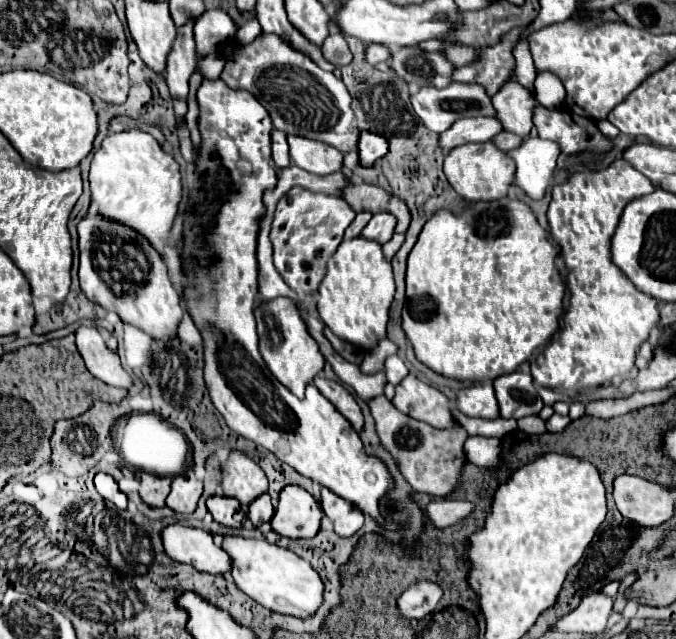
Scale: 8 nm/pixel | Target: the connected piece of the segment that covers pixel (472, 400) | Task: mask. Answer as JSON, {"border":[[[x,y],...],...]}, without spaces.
{"border":[[[479,382],[457,392],[457,408],[467,416],[495,420],[499,418],[499,406],[491,382]]]}

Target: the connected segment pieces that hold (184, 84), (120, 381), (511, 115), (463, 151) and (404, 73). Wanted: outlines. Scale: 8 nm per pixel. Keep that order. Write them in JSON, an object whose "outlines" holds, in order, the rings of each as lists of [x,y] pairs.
{"outlines":[[[[185,24],[177,32],[165,72],[165,80],[173,98],[187,102],[189,78],[195,72],[195,68],[197,68],[197,56],[193,24]]],[[[77,332],[77,350],[83,356],[89,372],[93,372],[101,382],[125,390],[133,386],[133,380],[123,370],[119,356],[107,350],[99,332]]],[[[517,82],[505,84],[493,96],[493,108],[497,110],[497,120],[505,126],[505,132],[513,132],[521,138],[529,136],[533,128],[533,108],[537,100],[533,94]]],[[[493,142],[463,144],[463,146],[453,148],[445,156],[443,170],[445,170],[445,176],[447,176],[449,184],[465,200],[499,200],[499,198],[507,196],[507,190],[509,190],[509,186],[515,178],[513,160],[505,152],[497,150],[493,146]]],[[[405,46],[391,52],[389,68],[395,76],[403,78],[411,86],[449,86],[453,66],[437,52],[423,52],[419,46]]]]}

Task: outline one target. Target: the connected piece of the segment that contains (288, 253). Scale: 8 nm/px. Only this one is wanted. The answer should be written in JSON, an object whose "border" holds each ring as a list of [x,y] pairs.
{"border":[[[291,188],[285,198],[279,200],[275,218],[271,224],[271,242],[273,242],[273,258],[279,274],[285,278],[285,284],[299,292],[311,294],[317,292],[327,262],[343,240],[345,228],[353,222],[353,208],[337,196],[315,194],[305,188]]]}

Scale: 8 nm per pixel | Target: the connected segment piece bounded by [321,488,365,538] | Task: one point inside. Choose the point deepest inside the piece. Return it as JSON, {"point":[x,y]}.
{"point":[346,519]}

